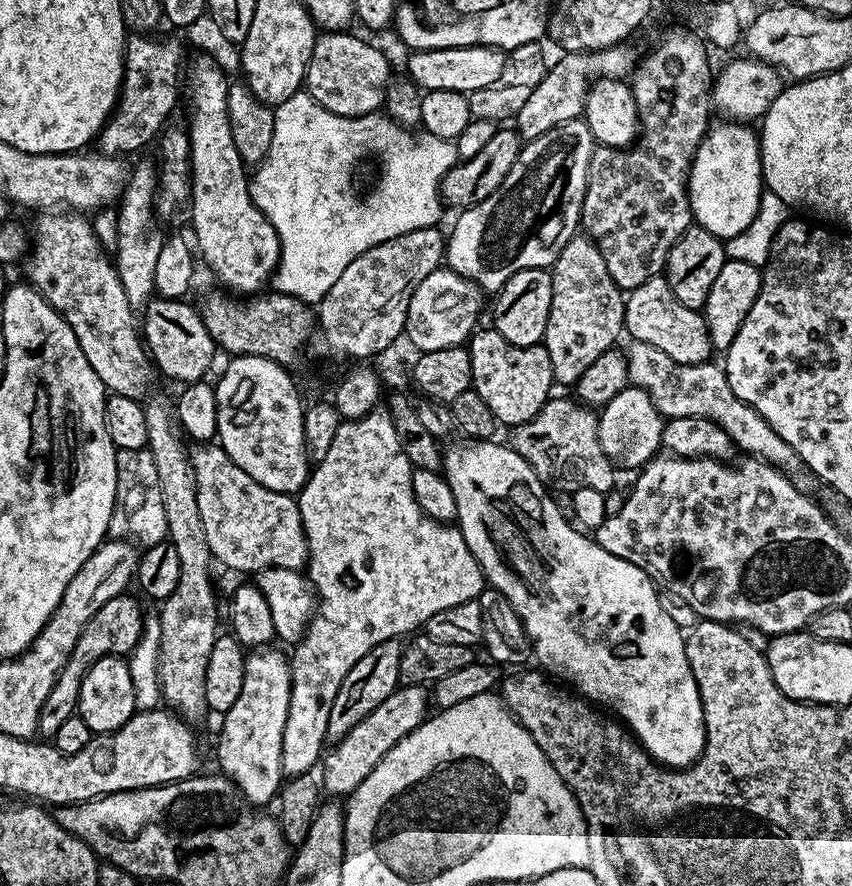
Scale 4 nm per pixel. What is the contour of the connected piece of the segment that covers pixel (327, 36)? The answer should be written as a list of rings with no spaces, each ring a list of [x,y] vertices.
[[[321,31],[316,37],[312,53],[306,66],[303,87],[309,96],[316,99],[326,110],[330,110],[335,116],[365,116],[368,112],[377,111],[385,103],[386,93],[389,91],[388,75],[392,68],[384,57],[380,48],[375,48],[368,40],[360,36],[351,36],[351,31],[339,32]]]

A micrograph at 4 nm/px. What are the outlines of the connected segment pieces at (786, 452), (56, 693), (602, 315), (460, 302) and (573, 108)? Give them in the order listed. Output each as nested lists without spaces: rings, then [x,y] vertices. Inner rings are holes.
[[[632,340],[626,348],[628,357],[628,378],[635,387],[643,390],[654,402],[654,406],[665,418],[686,418],[701,416],[714,421],[732,440],[737,449],[757,460],[774,465],[785,474],[801,471],[802,461],[794,446],[787,444],[782,437],[754,411],[734,390],[719,363],[683,364],[674,362],[670,354],[662,354],[658,346],[650,346],[641,340]]]
[[[121,594],[110,598],[110,602],[106,602],[106,606],[102,606],[102,610],[98,610],[98,614],[94,614],[94,618],[90,618],[90,622],[86,622],[86,626],[68,661],[64,663],[64,668],[54,682],[46,702],[42,702],[42,708],[38,714],[38,732],[41,737],[51,738],[58,730],[58,726],[62,726],[62,722],[66,722],[66,718],[77,711],[80,683],[94,662],[107,656],[124,658],[134,650],[143,634],[145,613],[140,612],[139,602],[128,595]]]
[[[577,234],[566,242],[566,246],[558,254],[555,264],[550,269],[552,273],[552,305],[550,306],[550,318],[546,322],[546,330],[544,331],[543,346],[550,354],[550,366],[552,367],[552,375],[555,383],[568,384],[568,386],[575,385],[576,379],[586,370],[586,366],[590,366],[590,362],[594,362],[594,358],[598,358],[602,353],[608,351],[617,343],[620,332],[625,331],[624,327],[624,302],[626,299],[625,293],[616,285],[614,278],[610,274],[610,270],[606,270],[606,258],[602,258],[602,254],[598,250],[598,246],[592,241],[592,237],[587,234]]]
[[[449,266],[434,269],[411,289],[404,323],[406,340],[408,336],[409,342],[420,352],[463,345],[477,327],[476,315],[480,312],[480,296],[482,297],[482,289],[475,280],[459,276]]]
[[[627,43],[611,44],[608,48],[598,48],[591,52],[565,52],[562,62],[538,86],[534,94],[522,102],[518,114],[514,117],[515,127],[525,141],[538,138],[546,130],[556,128],[565,120],[575,120],[584,111],[584,99],[593,80],[597,78],[624,78],[629,75],[634,64],[632,52]]]

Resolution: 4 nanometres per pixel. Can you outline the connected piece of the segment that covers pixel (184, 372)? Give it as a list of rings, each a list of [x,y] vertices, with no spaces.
[[[152,298],[142,313],[142,339],[155,367],[160,368],[172,380],[200,382],[205,379],[212,355],[218,352],[218,345],[206,330],[204,317],[187,304],[188,300]]]

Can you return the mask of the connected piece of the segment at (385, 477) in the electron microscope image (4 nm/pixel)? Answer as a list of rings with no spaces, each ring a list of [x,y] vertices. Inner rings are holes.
[[[377,406],[362,418],[344,420],[340,423],[338,434],[334,434],[334,443],[330,445],[330,450],[326,450],[326,458],[319,460],[311,469],[308,481],[304,483],[303,488],[298,493],[304,536],[308,540],[306,579],[314,589],[318,603],[315,605],[312,619],[309,620],[307,628],[304,629],[304,635],[295,645],[294,651],[296,653],[291,653],[290,656],[292,689],[290,690],[290,710],[286,718],[286,730],[282,730],[282,762],[280,763],[281,773],[285,777],[313,771],[321,763],[322,753],[325,751],[326,741],[328,740],[330,706],[334,706],[334,698],[338,694],[346,674],[350,674],[350,670],[363,656],[370,654],[370,650],[374,650],[374,646],[378,646],[382,642],[404,638],[423,629],[428,620],[434,614],[438,614],[438,610],[450,610],[450,606],[458,606],[462,602],[477,599],[486,587],[484,571],[480,568],[480,563],[474,558],[470,546],[466,546],[466,538],[460,532],[459,527],[448,522],[431,520],[418,506],[412,489],[412,470],[413,466],[406,458],[406,454],[402,454],[402,442],[398,442],[398,430],[394,430],[392,415],[383,407]],[[386,554],[398,554],[398,556],[402,556],[402,560],[398,560],[398,564],[394,564],[394,566],[384,566],[382,558]]]

